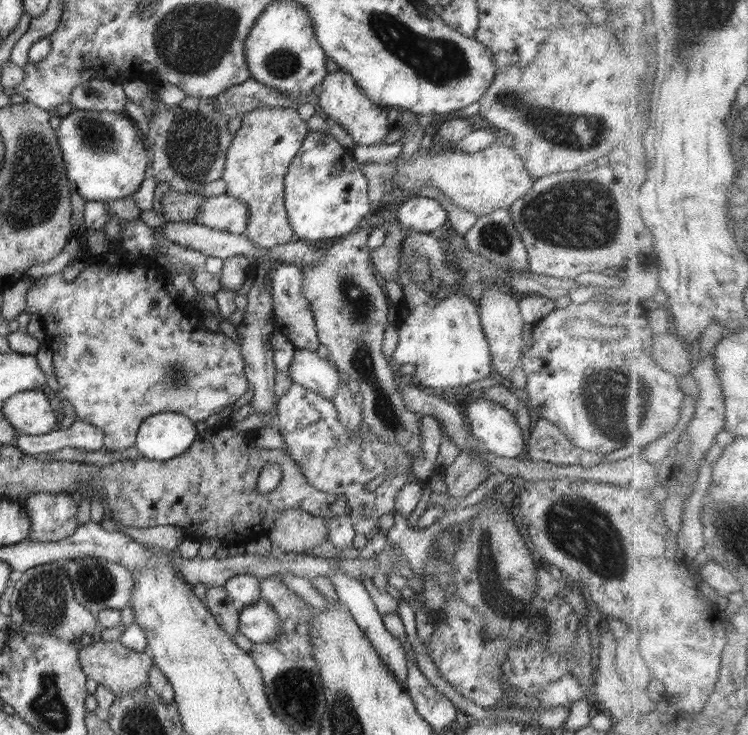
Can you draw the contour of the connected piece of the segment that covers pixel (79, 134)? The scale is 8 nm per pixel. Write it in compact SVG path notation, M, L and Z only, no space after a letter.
M70 112L56 128L59 148L72 191L87 201L106 203L132 197L146 174L150 153L146 153L142 131L123 112Z

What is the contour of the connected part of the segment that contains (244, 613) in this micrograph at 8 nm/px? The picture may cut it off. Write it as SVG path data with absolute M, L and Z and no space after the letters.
M262 598L256 604L241 608L239 632L252 643L270 643L282 635L282 622Z

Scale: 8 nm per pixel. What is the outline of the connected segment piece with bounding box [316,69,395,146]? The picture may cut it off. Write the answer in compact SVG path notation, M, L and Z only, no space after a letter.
M343 69L329 72L317 88L317 108L330 123L339 125L348 131L355 145L372 146L385 143L385 138L395 128L390 120L387 108L372 102L356 84L352 75Z

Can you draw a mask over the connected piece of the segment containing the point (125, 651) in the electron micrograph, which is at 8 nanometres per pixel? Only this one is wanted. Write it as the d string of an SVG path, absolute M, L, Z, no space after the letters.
M96 638L90 646L84 646L77 652L80 666L87 678L96 681L98 685L104 686L116 695L140 692L140 688L144 690L145 684L148 684L150 668L155 665L148 652L134 652L119 640L105 642Z

